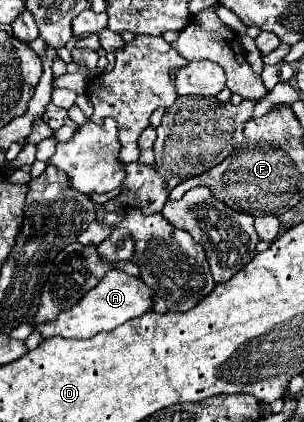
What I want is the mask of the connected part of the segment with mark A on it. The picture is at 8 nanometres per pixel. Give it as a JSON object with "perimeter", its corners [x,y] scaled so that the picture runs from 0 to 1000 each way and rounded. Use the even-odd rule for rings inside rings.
{"perimeter":[[[365,637],[326,666],[326,675],[313,675],[293,694],[280,694],[266,704],[266,713],[253,713],[253,723],[240,723],[240,732],[201,737],[188,746],[188,756],[174,756],[174,761],[122,765],[115,784],[135,789],[135,799],[174,799],[174,794],[240,799],[240,803],[306,799],[332,784],[365,784],[378,775],[391,775],[398,765],[484,742],[497,732],[497,704],[503,704],[503,690],[457,656],[431,656],[418,647]]]}

